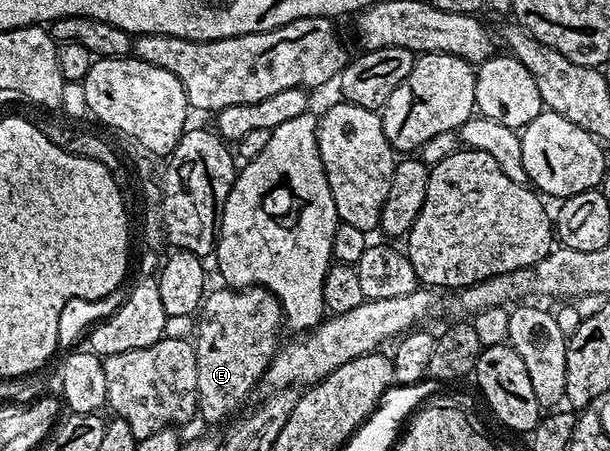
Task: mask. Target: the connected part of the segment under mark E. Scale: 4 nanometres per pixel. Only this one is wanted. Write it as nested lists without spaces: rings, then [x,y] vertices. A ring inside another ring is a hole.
[[[241,287],[239,289],[223,289],[224,291],[209,290],[205,294],[204,301],[200,305],[198,318],[194,323],[194,346],[196,349],[196,364],[198,365],[198,393],[196,394],[196,405],[198,408],[199,418],[205,419],[208,423],[220,423],[227,415],[232,415],[239,409],[244,398],[255,387],[256,382],[261,382],[268,370],[269,364],[272,363],[272,358],[277,353],[278,342],[276,343],[276,334],[279,333],[280,327],[282,331],[282,312],[280,310],[280,302],[265,289],[265,287]]]

